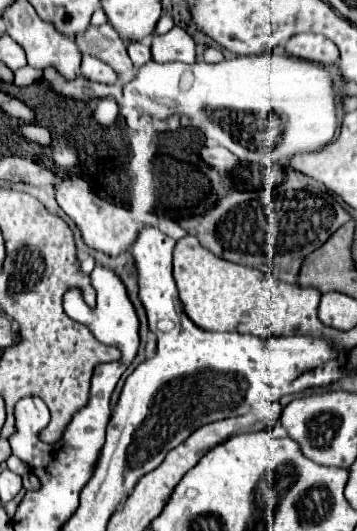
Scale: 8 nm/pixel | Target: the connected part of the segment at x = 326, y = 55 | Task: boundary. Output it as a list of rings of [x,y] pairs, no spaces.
[[[296,34],[286,42],[286,52],[320,64],[334,64],[338,60],[338,46],[322,34]]]

